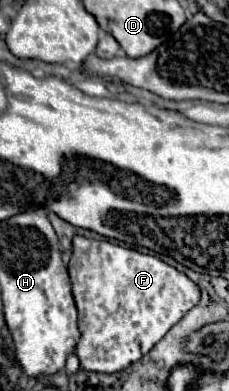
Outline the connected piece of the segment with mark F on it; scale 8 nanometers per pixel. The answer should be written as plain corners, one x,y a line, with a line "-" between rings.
80,235
72,239
70,281
80,329
76,353
86,371
126,369
146,355
200,299
198,285
156,255

